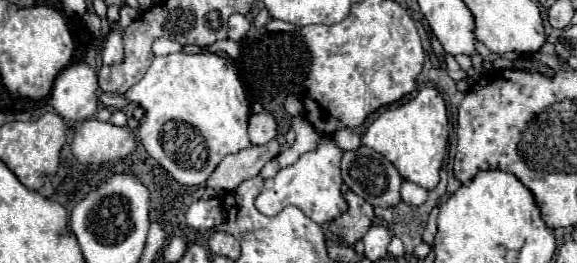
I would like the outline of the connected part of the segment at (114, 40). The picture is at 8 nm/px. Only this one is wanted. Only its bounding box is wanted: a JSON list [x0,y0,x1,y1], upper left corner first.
[102,30,124,66]

